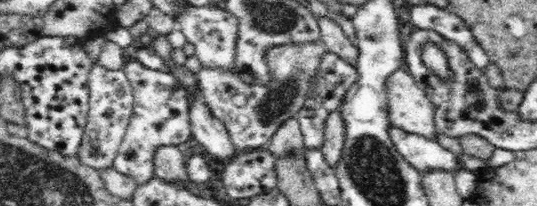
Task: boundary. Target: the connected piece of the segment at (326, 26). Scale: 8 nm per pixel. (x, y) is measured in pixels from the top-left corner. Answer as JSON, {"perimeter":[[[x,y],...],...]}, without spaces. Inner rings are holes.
{"perimeter":[[[312,16],[319,30],[319,39],[326,46],[326,51],[335,52],[338,56],[344,56],[354,65],[357,64],[359,49],[350,43],[350,39],[342,31],[342,26],[328,18],[328,16]]]}

